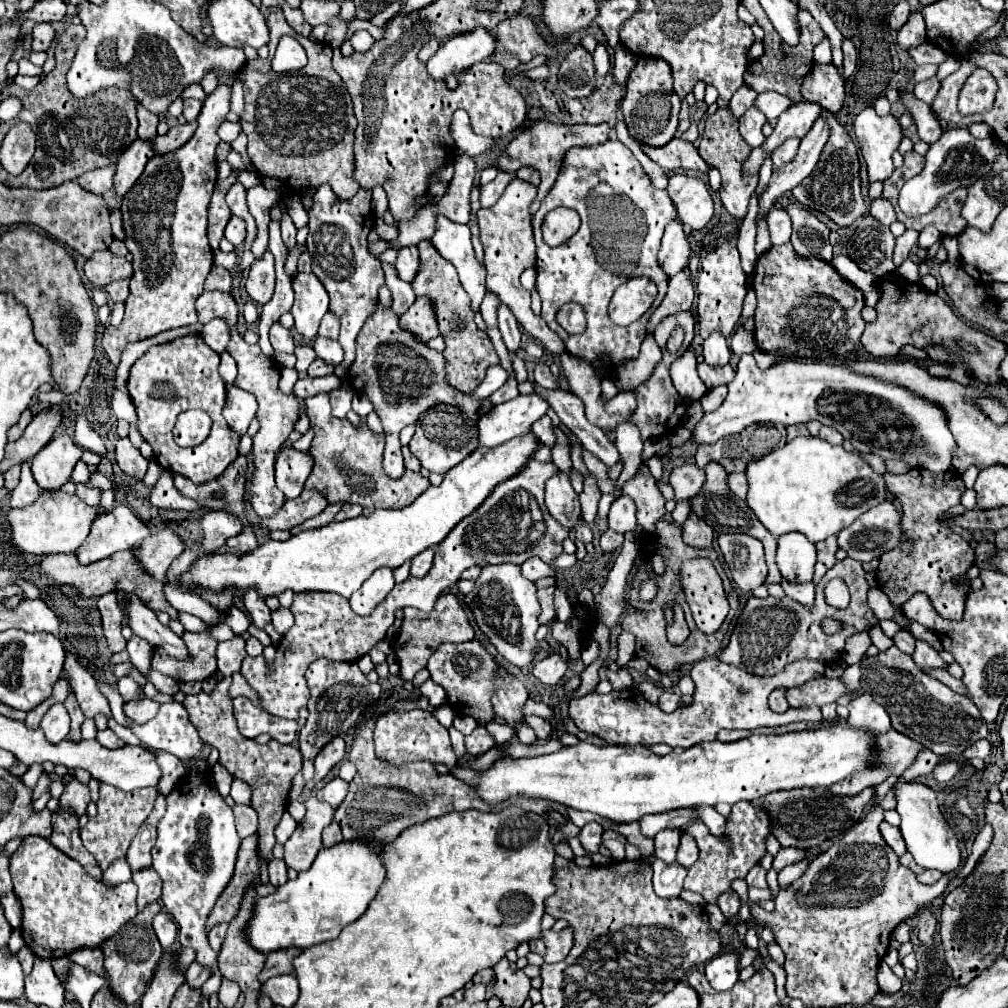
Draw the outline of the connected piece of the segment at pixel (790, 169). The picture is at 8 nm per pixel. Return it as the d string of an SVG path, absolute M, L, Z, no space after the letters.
M820 117L814 123L814 127L806 133L806 137L802 139L796 157L786 167L778 167L778 169L772 171L770 181L762 191L762 203L760 203L760 213L756 217L756 223L758 223L760 217L764 217L772 209L774 201L784 191L794 189L804 177L808 177L812 173L828 137L830 137L830 127L826 123L826 117Z

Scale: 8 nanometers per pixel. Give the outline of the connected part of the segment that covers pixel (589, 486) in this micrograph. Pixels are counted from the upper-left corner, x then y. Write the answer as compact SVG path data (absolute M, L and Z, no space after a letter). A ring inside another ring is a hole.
M590 473L590 475L584 479L584 491L580 493L580 505L582 505L582 515L584 515L584 521L586 521L586 523L592 523L592 521L596 519L598 501L600 501L598 483L596 483L596 477Z

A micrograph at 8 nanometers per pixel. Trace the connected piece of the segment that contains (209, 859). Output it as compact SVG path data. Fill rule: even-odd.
M206 759L192 761L192 769L176 783L166 801L166 815L160 819L160 833L152 849L152 867L164 881L162 903L178 925L180 945L194 945L198 963L212 969L212 977L202 985L202 993L210 997L212 993L218 993L222 977L218 973L216 953L208 945L204 925L216 897L232 879L236 853L242 839L236 833L232 809L206 779Z

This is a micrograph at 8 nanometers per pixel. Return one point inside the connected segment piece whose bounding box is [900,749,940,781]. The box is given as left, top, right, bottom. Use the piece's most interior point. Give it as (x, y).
(926, 761)

